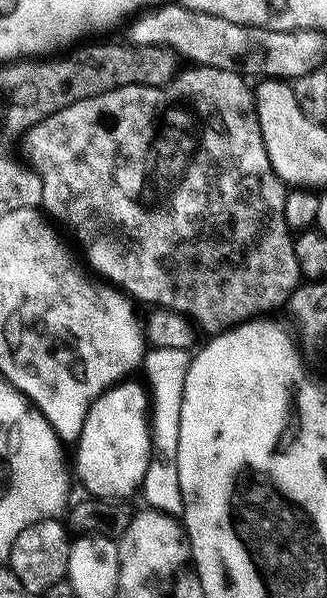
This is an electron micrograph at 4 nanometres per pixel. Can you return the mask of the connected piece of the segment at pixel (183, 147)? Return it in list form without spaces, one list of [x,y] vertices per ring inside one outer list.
[[[188,66],[183,72],[184,69],[173,76],[171,82],[163,88],[135,84],[110,90],[106,94],[82,98],[84,104],[74,102],[76,108],[70,105],[58,110],[60,116],[50,114],[52,120],[48,119],[48,124],[38,122],[27,131],[22,143],[28,151],[27,163],[37,175],[44,172],[41,178],[42,199],[48,196],[48,201],[42,204],[43,211],[49,217],[57,216],[66,227],[72,228],[77,242],[84,247],[84,252],[92,263],[93,273],[101,272],[96,274],[137,301],[145,300],[149,306],[171,309],[197,325],[200,323],[208,334],[219,334],[237,324],[247,324],[250,320],[263,317],[268,314],[264,312],[272,312],[283,304],[285,307],[291,301],[302,277],[298,258],[294,254],[294,236],[284,217],[286,185],[267,156],[262,130],[259,128],[254,92],[250,84],[249,88],[247,84],[249,81],[239,72],[224,69]]]

